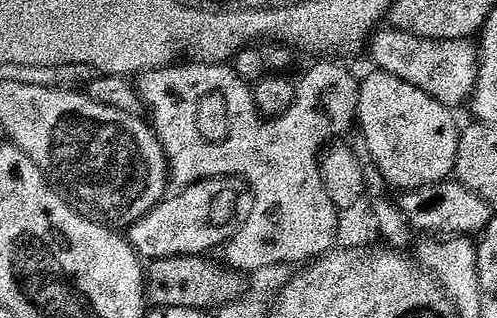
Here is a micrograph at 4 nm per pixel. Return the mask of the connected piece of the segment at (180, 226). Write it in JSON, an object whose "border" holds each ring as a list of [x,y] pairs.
{"border":[[[205,181],[168,197],[128,229],[127,240],[130,246],[142,259],[149,262],[159,259],[200,257],[212,253],[213,234],[207,234],[207,228],[203,232],[201,228],[197,230],[197,214],[207,214],[209,198],[211,186]]]}

